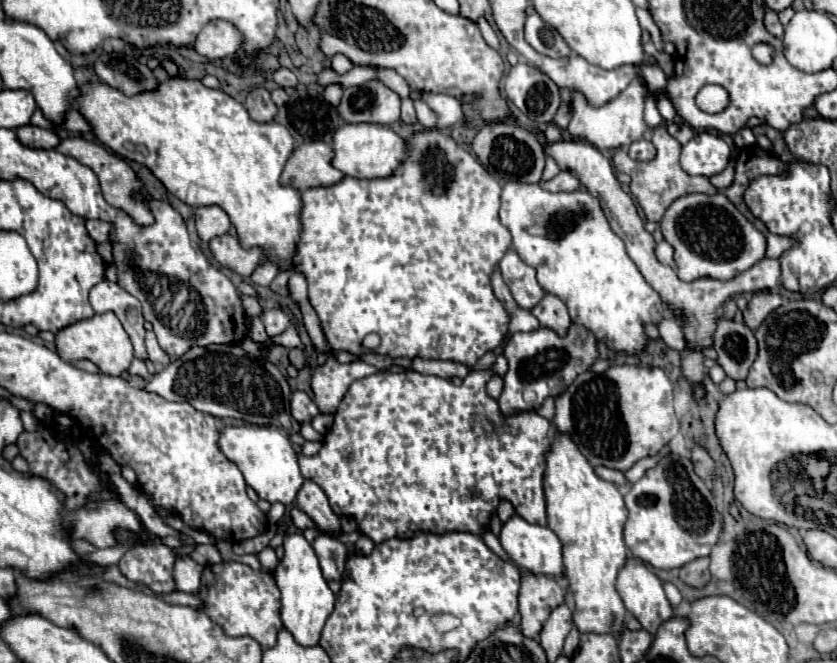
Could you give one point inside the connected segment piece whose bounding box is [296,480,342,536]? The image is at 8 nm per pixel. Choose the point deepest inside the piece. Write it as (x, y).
(312, 500)

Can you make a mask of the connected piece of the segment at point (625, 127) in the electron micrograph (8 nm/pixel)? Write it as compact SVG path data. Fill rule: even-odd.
M634 78L626 90L622 90L614 100L606 102L604 106L592 106L588 100L578 92L572 90L572 120L568 124L568 132L574 138L582 138L596 148L622 148L628 146L636 140L640 140L648 132L648 124L644 122L644 96L646 96L646 86Z

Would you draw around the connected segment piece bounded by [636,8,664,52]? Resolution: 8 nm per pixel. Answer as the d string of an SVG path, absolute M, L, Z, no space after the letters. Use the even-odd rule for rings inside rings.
M636 8L636 16L638 16L640 26L642 26L642 28L644 28L644 30L650 34L650 38L652 38L654 46L658 48L658 52L662 52L664 42L662 42L662 38L660 38L660 30L658 30L658 26L654 24L654 20L652 20L650 12L648 12L648 10L644 10L644 8Z

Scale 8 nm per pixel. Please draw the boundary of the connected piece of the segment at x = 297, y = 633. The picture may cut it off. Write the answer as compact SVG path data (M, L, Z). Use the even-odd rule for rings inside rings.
M290 534L284 538L284 556L272 570L272 576L282 592L282 624L294 636L300 646L316 646L328 616L334 610L336 596L328 588L312 544L302 534Z

